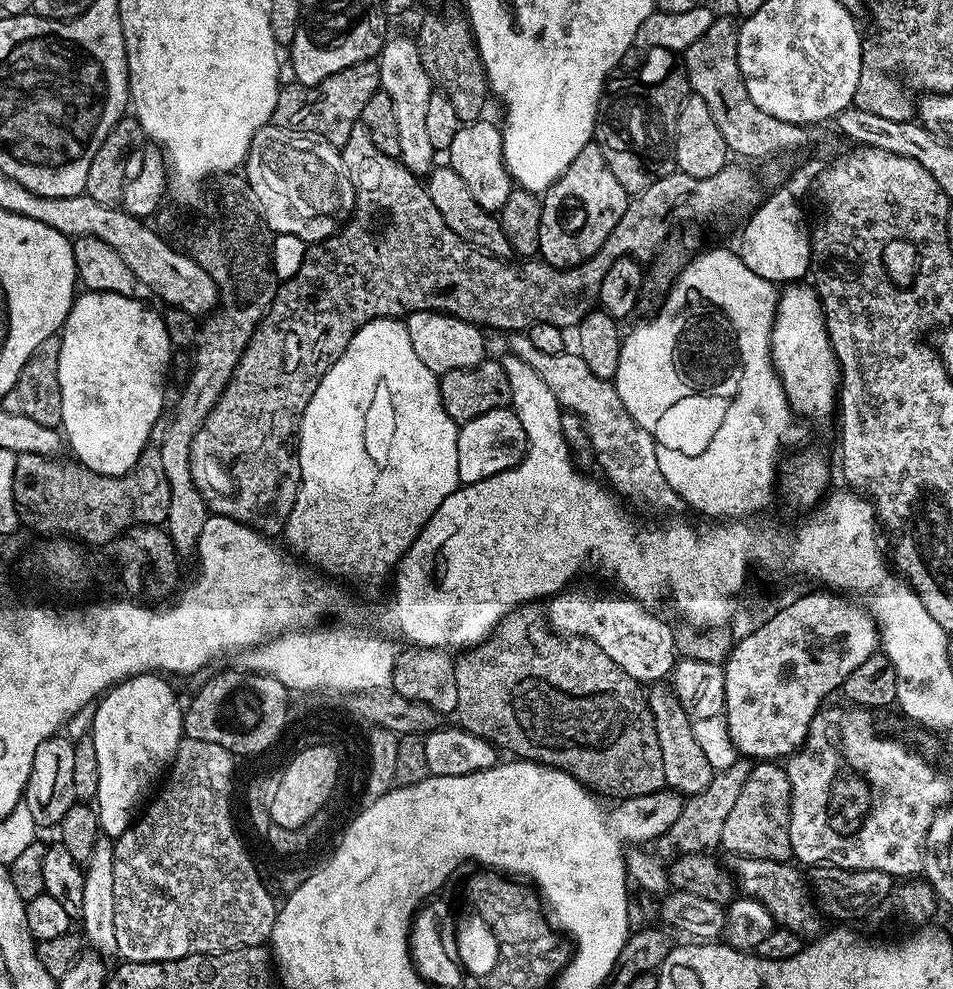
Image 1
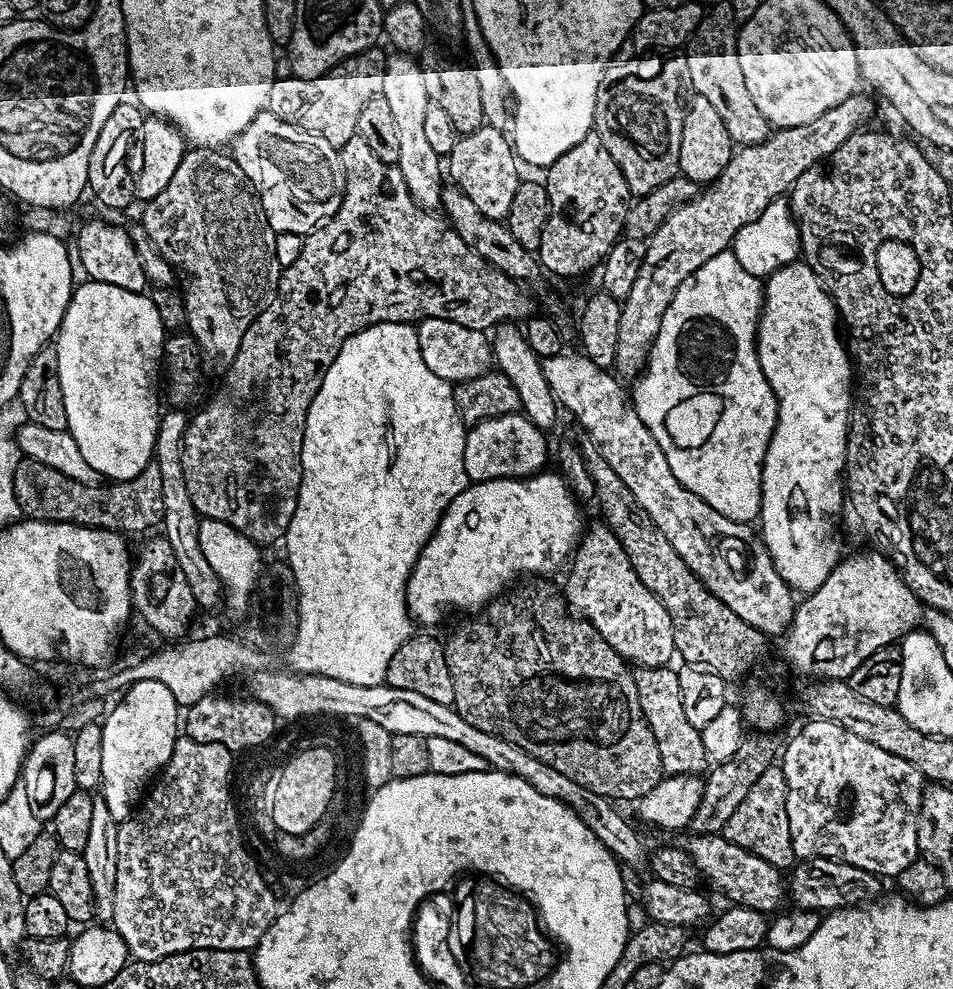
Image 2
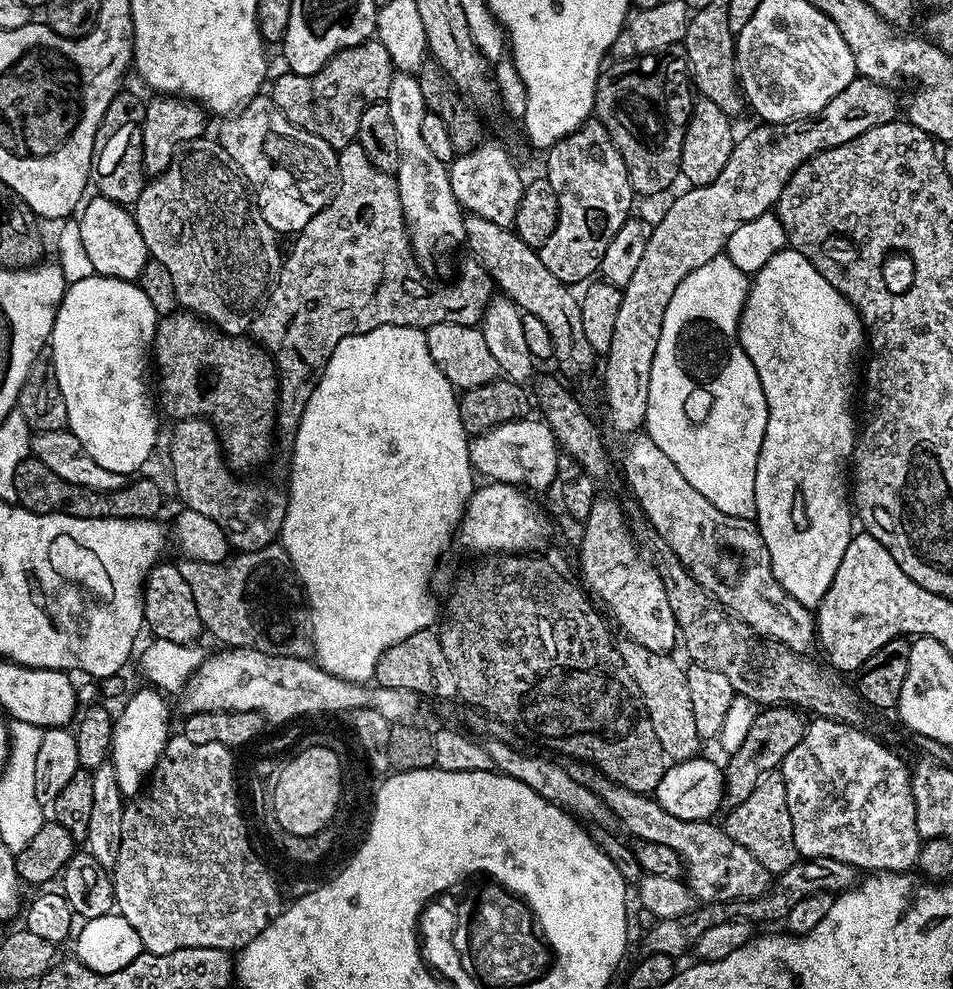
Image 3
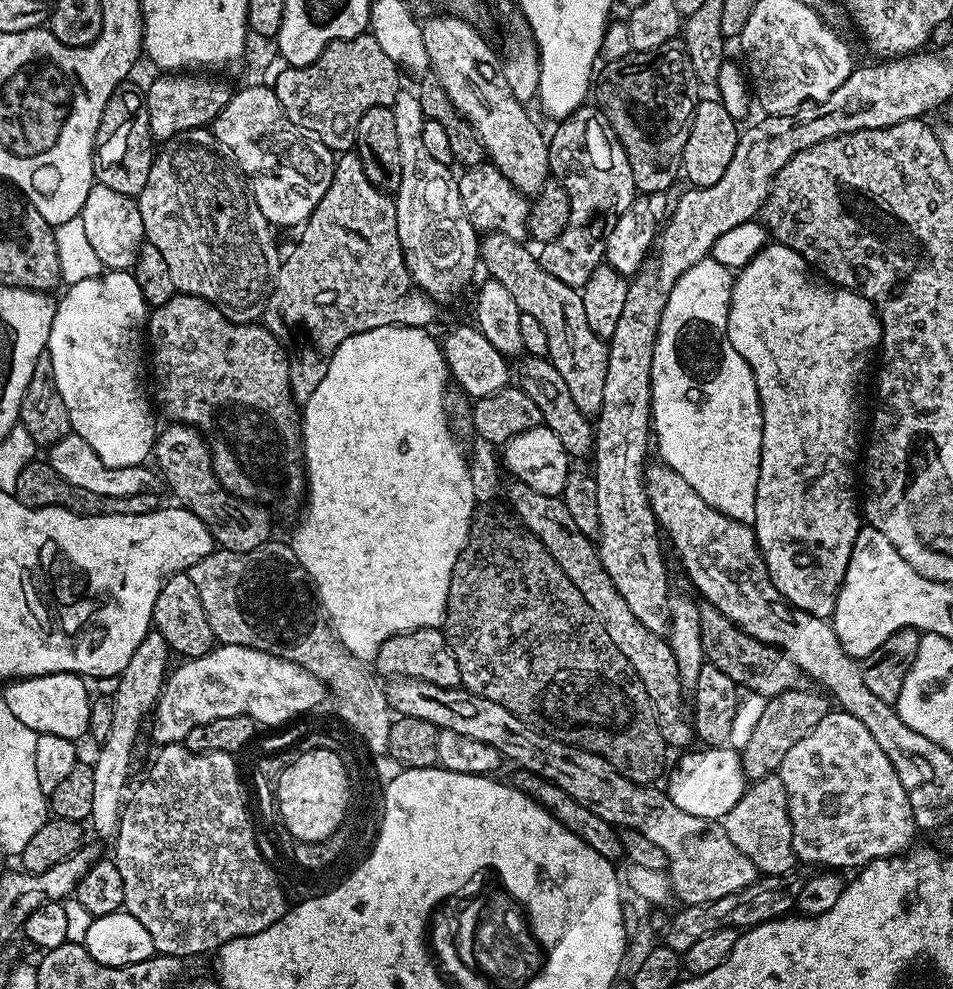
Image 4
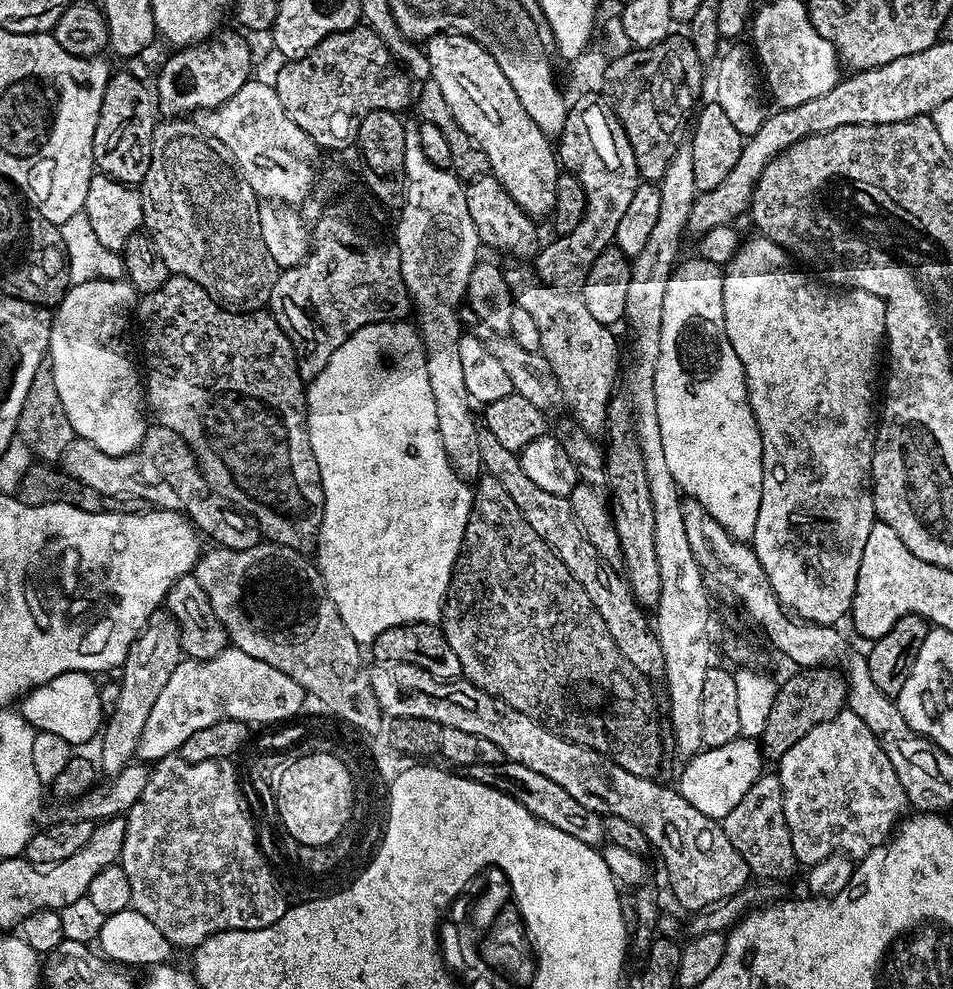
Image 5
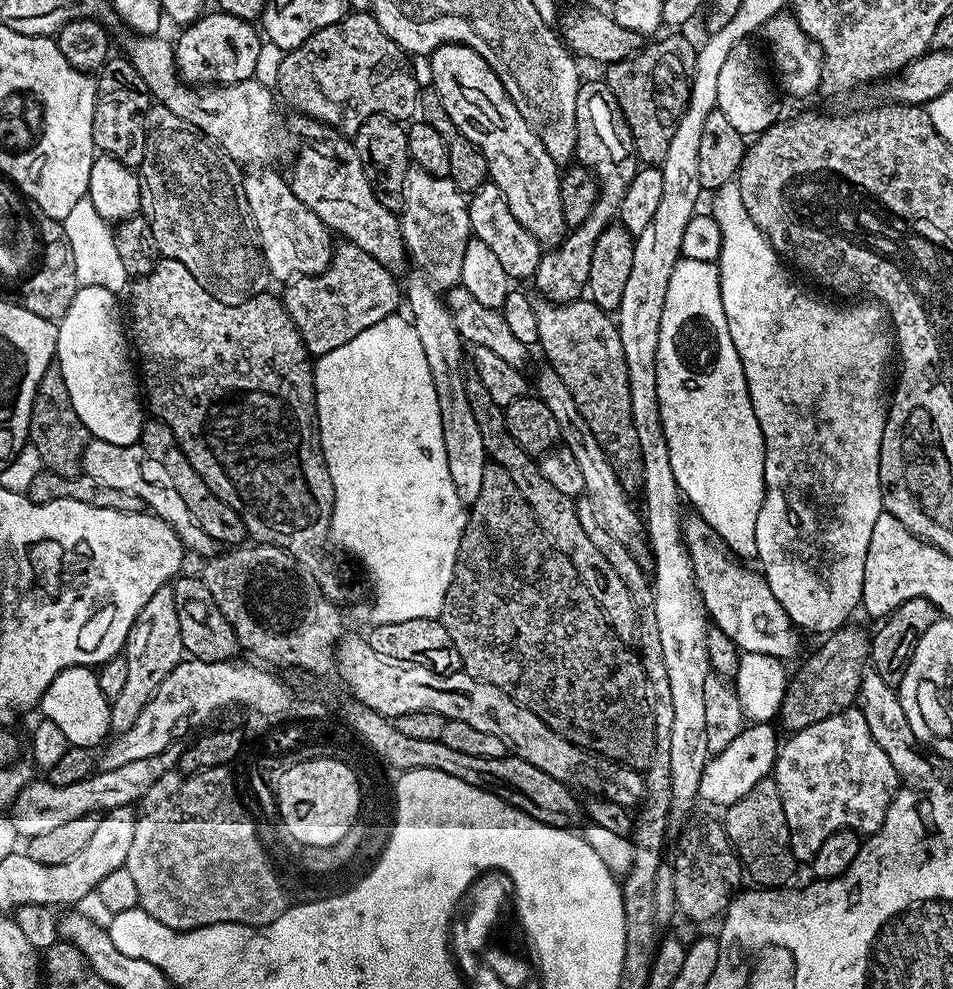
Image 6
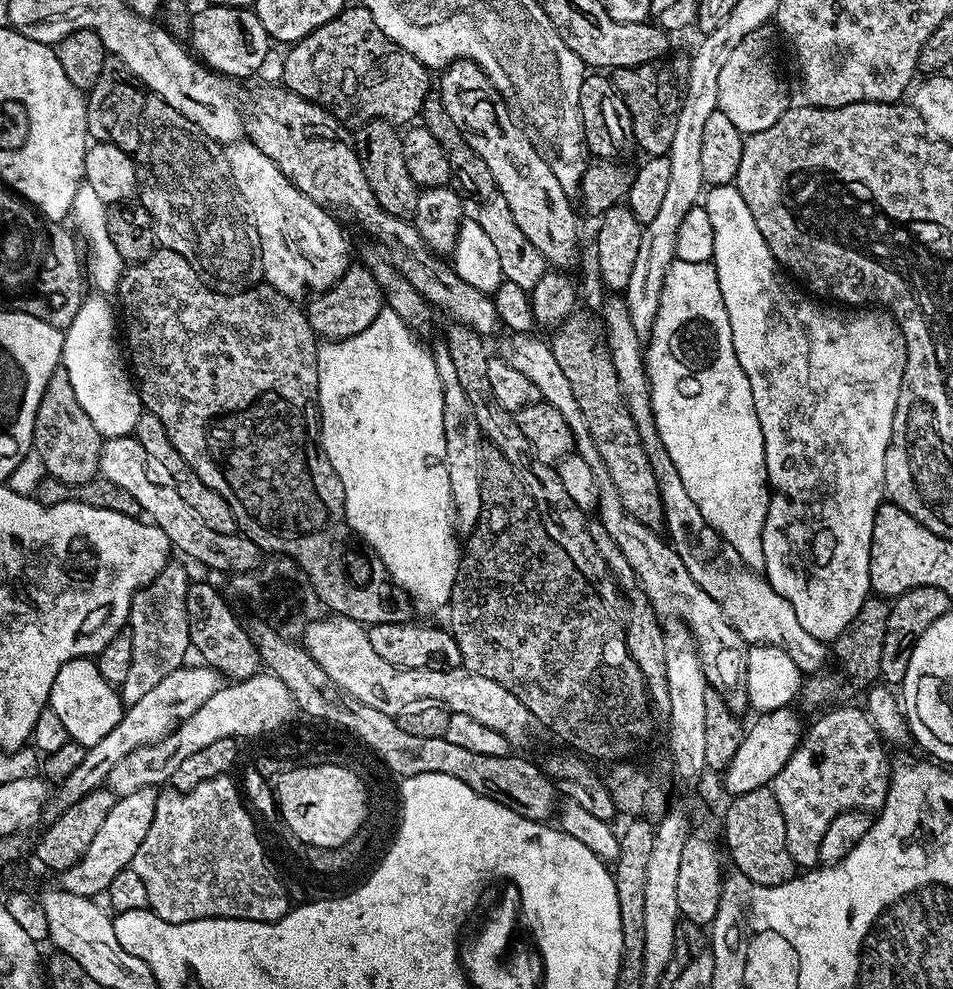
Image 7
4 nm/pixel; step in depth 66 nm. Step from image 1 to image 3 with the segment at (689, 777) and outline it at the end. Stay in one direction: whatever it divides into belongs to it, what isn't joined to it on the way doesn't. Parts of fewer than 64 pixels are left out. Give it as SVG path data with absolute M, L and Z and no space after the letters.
M627 638L621 639L618 647L622 662L626 662L626 670L630 670L630 678L634 678L634 686L638 686L644 709L650 718L654 734L658 734L658 742L665 757L672 762L697 759L701 755L702 741L698 726L694 726L694 706L690 702L685 665L680 665L675 660L675 655L651 652L646 650L646 646Z

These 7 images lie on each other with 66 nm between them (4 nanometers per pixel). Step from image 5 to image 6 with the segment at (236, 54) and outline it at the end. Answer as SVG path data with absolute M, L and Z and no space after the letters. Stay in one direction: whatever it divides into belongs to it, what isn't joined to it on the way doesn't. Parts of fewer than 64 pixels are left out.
M210 12L187 25L181 31L184 33L174 40L176 70L184 83L193 86L219 86L253 79L257 75L256 67L259 64L261 67L262 64L262 36L257 25L253 21L236 18L229 12Z

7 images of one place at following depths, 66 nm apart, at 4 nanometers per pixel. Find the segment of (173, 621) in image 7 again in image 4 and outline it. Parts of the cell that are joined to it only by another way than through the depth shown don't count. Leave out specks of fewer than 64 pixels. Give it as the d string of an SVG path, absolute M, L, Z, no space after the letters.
M149 631L148 636L142 638L138 650L134 650L134 658L130 658L126 670L115 681L116 693L112 692L110 696L113 704L110 734L98 744L96 760L91 761L94 770L94 806L90 817L90 828L92 824L93 830L108 842L115 841L120 829L120 814L124 810L126 793L129 791L128 771L132 768L132 750L136 746L144 715L148 716L155 709L164 690L165 679L170 672L168 656L170 649L166 638L162 638L160 632Z

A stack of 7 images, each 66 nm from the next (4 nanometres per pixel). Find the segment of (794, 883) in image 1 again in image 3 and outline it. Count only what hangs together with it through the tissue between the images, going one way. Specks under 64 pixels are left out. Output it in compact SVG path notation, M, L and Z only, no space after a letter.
M592 766L573 767L571 774L574 779L592 790L613 811L619 820L619 827L623 831L628 831L629 837L637 840L649 840L650 842L662 842L662 846L670 846L670 850L674 850L674 854L678 854L678 858L684 864L683 879L697 901L727 902L739 900L745 896L760 896L768 891L768 887L772 885L773 873L768 872L766 866L762 866L762 862L758 862L758 858L754 858L754 854L750 854L750 850L746 850L746 846L738 846L738 842L734 842L734 838L725 834L719 823L713 822L711 819L683 820L682 818L674 818L674 814L662 810L662 806L651 795L626 790L626 786L615 784L613 780L606 779Z

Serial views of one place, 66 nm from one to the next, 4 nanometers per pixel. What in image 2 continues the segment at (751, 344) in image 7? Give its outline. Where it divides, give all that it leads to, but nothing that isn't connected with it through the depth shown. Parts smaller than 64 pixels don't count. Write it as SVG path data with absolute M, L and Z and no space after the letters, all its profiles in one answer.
M805 262L787 264L774 274L770 274L763 281L764 305L760 307L760 325L756 327L756 357L762 366L762 374L766 374L766 382L770 382L770 390L776 399L776 425L772 431L770 442L766 446L766 454L762 462L762 482L760 483L760 514L758 517L758 532L768 548L770 558L782 574L782 578L796 594L807 594L818 590L822 582L834 570L834 566L841 559L840 544L836 541L836 519L840 516L840 507L846 504L846 481L844 474L845 448L848 445L848 422L854 399L854 371L853 361L849 357L845 337L842 335L841 319L837 313L835 302L824 288L822 281L816 276L811 266Z

